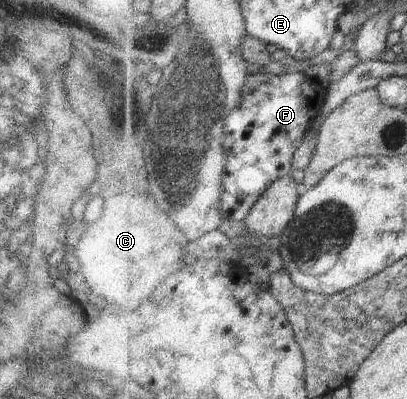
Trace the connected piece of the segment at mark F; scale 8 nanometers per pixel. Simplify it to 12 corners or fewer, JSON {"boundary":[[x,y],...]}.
{"boundary":[[249,75],[225,120],[225,220],[289,176],[327,87]]}

